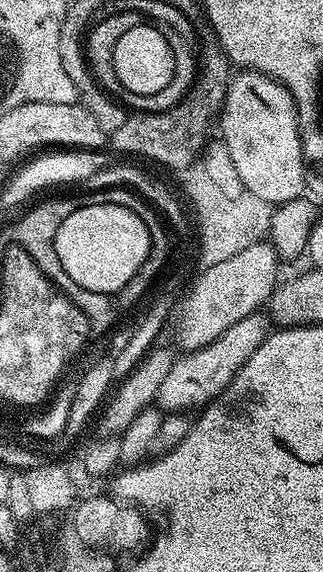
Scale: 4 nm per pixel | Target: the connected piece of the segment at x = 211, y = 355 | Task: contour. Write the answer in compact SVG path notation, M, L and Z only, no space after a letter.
M257 312L226 328L226 332L218 336L218 340L197 350L181 353L170 368L170 373L166 375L166 380L162 380L162 388L158 388L155 405L164 412L188 412L193 409L191 406L207 406L232 383L246 360L250 360L250 356L254 356L254 352L258 352L258 348L268 339L269 333L269 315Z

